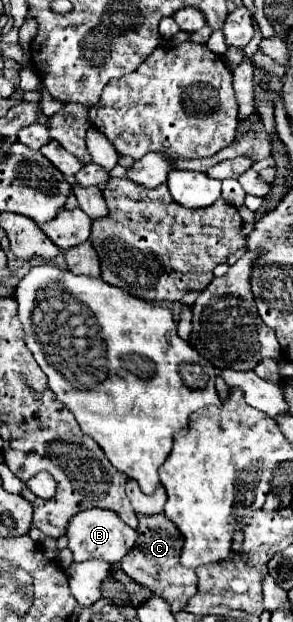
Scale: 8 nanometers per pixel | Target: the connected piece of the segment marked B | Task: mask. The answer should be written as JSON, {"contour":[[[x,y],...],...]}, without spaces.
{"contour":[[[82,510],[78,514],[74,514],[70,518],[68,524],[68,548],[74,554],[76,562],[84,562],[84,560],[92,560],[92,558],[100,558],[106,562],[120,562],[134,546],[136,542],[136,530],[128,528],[126,524],[122,524],[122,520],[118,518],[118,514],[110,512],[110,510]]]}

